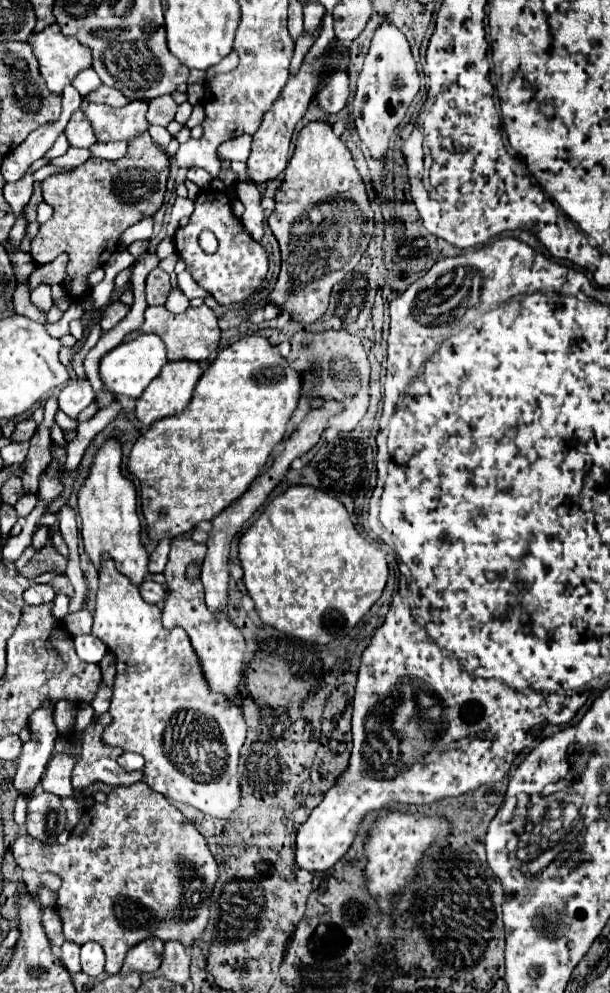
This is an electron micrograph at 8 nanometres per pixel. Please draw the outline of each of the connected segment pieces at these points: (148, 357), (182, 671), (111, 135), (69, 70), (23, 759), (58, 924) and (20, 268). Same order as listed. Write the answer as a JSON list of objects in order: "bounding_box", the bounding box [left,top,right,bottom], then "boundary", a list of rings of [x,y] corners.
[{"bounding_box":[100,334,168,398],"boundary":[[[140,334],[136,340],[122,342],[100,360],[100,376],[112,394],[140,398],[144,388],[160,374],[160,370],[166,364],[168,364],[168,358],[166,358],[166,346],[162,338],[156,334]]]},{"bounding_box":[92,556,246,818],"boundary":[[[108,556],[102,558],[102,568],[100,568],[100,588],[98,588],[98,598],[96,598],[96,610],[94,610],[94,626],[92,626],[92,634],[98,636],[110,650],[114,650],[116,654],[116,680],[114,680],[114,696],[110,702],[110,716],[112,722],[104,728],[102,732],[102,742],[110,748],[122,748],[122,750],[132,750],[144,756],[146,766],[144,766],[144,782],[154,790],[164,794],[170,800],[176,802],[184,802],[184,804],[192,804],[194,808],[198,808],[200,812],[212,816],[212,818],[230,818],[230,814],[240,806],[242,800],[242,792],[240,792],[240,782],[238,782],[238,760],[240,760],[240,748],[244,746],[246,740],[246,724],[242,718],[242,710],[238,704],[230,704],[226,698],[222,698],[222,694],[212,694],[204,682],[204,676],[200,674],[200,664],[196,662],[196,654],[188,642],[188,634],[184,634],[184,630],[176,628],[176,630],[164,630],[162,626],[162,610],[154,604],[146,604],[140,596],[140,586],[132,584],[132,586],[124,586],[130,580],[120,574],[116,570],[114,560]]]},{"bounding_box":[82,102,148,142],"boundary":[[[84,102],[82,112],[94,128],[96,142],[132,142],[138,134],[148,130],[146,120],[148,104],[132,102],[124,108],[112,108],[108,104]]]},{"bounding_box":[32,24,92,94],"boundary":[[[50,24],[48,28],[44,28],[42,32],[34,34],[32,36],[32,50],[34,54],[38,56],[38,62],[40,62],[40,72],[46,80],[46,86],[52,94],[62,94],[62,90],[74,82],[76,74],[80,74],[82,70],[88,70],[92,68],[92,50],[84,44],[78,42],[78,38],[74,36],[66,36],[62,32],[60,26],[56,24]]]},{"bounding_box":[14,706,58,796],"boundary":[[[44,706],[44,710],[36,710],[32,714],[32,738],[24,744],[22,756],[18,758],[18,772],[14,776],[14,788],[24,794],[32,796],[40,782],[40,774],[52,756],[58,730],[52,720],[52,710]]]},{"bounding_box":[42,908,66,946],"boundary":[[[42,908],[42,926],[44,926],[48,940],[52,940],[52,944],[56,944],[56,946],[64,944],[66,938],[62,934],[62,920],[60,920],[60,914],[56,912],[56,908]]]},{"bounding_box":[12,252,36,282],"boundary":[[[16,252],[16,254],[12,256],[12,266],[14,266],[16,278],[18,278],[20,282],[24,282],[24,280],[28,280],[28,276],[30,276],[30,272],[34,270],[36,264],[34,264],[34,260],[32,260],[30,254]]]}]

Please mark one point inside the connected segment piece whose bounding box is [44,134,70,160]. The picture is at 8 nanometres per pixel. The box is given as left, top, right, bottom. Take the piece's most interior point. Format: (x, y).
(60, 146)

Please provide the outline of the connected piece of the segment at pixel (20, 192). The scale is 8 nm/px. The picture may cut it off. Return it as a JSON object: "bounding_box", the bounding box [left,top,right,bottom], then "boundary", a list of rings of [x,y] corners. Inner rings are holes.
{"bounding_box":[2,174,34,218],"boundary":[[[26,174],[26,176],[20,178],[18,182],[6,184],[6,186],[2,188],[4,198],[6,198],[6,202],[10,204],[10,212],[12,212],[16,218],[24,218],[24,208],[26,208],[30,196],[32,196],[32,184],[34,184],[32,174]]]}

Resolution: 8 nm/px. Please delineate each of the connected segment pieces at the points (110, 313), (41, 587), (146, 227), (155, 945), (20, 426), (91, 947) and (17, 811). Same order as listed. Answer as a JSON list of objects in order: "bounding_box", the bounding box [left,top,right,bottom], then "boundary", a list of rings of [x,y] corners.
[{"bounding_box":[100,300,130,332],"boundary":[[[116,300],[116,302],[112,302],[112,304],[108,304],[106,308],[104,308],[104,312],[102,312],[102,320],[100,320],[100,326],[102,326],[102,330],[106,332],[106,330],[110,330],[110,328],[114,328],[126,314],[130,312],[130,306],[126,306],[126,304],[122,304],[120,300]]]},{"bounding_box":[24,584,54,606],"boundary":[[[32,584],[24,592],[24,602],[32,604],[32,606],[52,602],[52,600],[54,600],[54,588],[50,584]]]},{"bounding_box":[120,218,154,248],"boundary":[[[144,218],[144,220],[140,220],[138,224],[130,226],[130,228],[120,236],[120,246],[122,246],[122,248],[128,248],[128,246],[130,246],[134,240],[138,240],[138,238],[150,238],[152,226],[154,226],[154,220],[152,220],[152,218]]]},{"bounding_box":[120,938,164,976],"boundary":[[[158,938],[144,940],[136,944],[132,950],[128,950],[120,976],[128,976],[130,972],[138,974],[156,972],[158,966],[162,964],[162,956],[164,956],[164,942],[160,942]]]},{"bounding_box":[10,418,36,442],"boundary":[[[30,418],[30,420],[26,420],[26,422],[18,422],[18,424],[16,424],[16,430],[14,430],[14,434],[10,436],[10,440],[12,440],[12,442],[30,440],[30,438],[34,436],[34,432],[36,432],[36,424],[34,424],[34,420]]]},{"bounding_box":[80,942,104,976],"boundary":[[[86,942],[82,946],[80,962],[82,962],[82,972],[86,972],[88,976],[100,976],[104,972],[104,950],[102,950],[102,946],[96,942]]]},{"bounding_box":[14,798,28,834],"boundary":[[[18,798],[14,808],[14,822],[20,828],[20,834],[26,834],[26,804],[28,804],[28,798]]]}]

